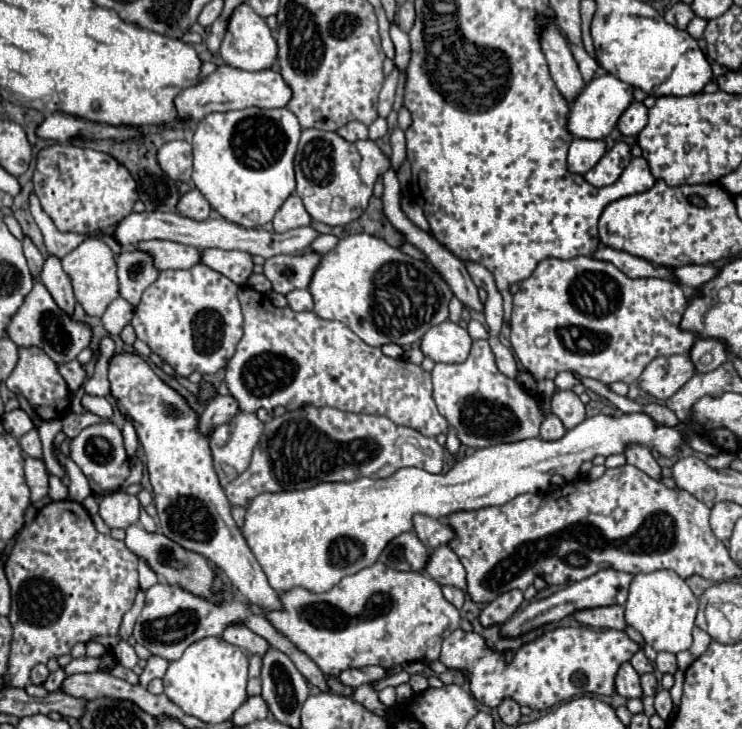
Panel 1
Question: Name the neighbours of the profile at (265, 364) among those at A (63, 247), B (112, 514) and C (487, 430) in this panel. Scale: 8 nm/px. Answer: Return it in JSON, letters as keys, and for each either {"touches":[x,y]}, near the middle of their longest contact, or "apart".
{"A":"apart","B":"apart","C":{"touches":[435,402]}}

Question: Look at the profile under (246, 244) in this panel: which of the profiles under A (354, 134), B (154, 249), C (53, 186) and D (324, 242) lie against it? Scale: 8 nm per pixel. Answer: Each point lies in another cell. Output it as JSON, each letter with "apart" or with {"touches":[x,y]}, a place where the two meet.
{"A":"apart","B":{"touches":[169,240]},"C":{"touches":[124,218]},"D":{"touches":[312,240]}}

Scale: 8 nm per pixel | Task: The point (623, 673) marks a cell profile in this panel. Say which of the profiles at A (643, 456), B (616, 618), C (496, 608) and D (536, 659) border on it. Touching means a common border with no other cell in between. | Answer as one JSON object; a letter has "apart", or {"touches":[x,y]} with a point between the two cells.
{"A":"apart","B":"apart","C":"apart","D":{"touches":[617,672]}}

